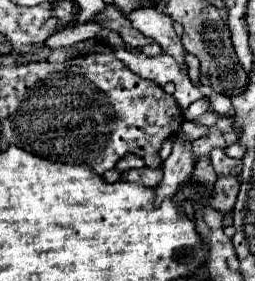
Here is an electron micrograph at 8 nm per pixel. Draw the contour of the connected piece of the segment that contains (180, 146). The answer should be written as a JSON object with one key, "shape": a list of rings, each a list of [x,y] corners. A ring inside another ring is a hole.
{"shape":[[[178,139],[174,143],[174,149],[170,153],[170,157],[162,163],[162,171],[164,171],[164,177],[160,181],[160,185],[154,189],[156,191],[156,199],[154,199],[154,205],[158,207],[164,199],[170,199],[174,197],[176,189],[180,187],[180,183],[190,177],[194,169],[194,159],[192,159],[192,153],[190,153],[190,143]]]}

